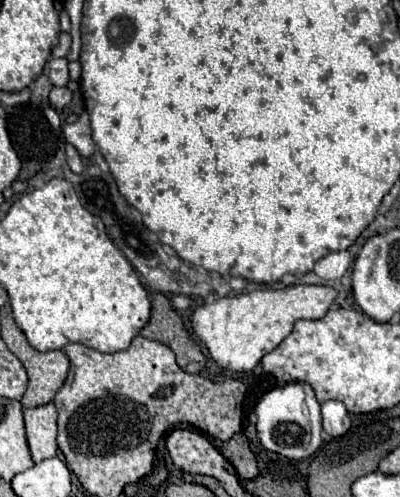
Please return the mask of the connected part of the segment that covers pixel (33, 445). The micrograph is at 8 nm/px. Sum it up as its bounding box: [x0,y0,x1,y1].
[24,402,58,464]

